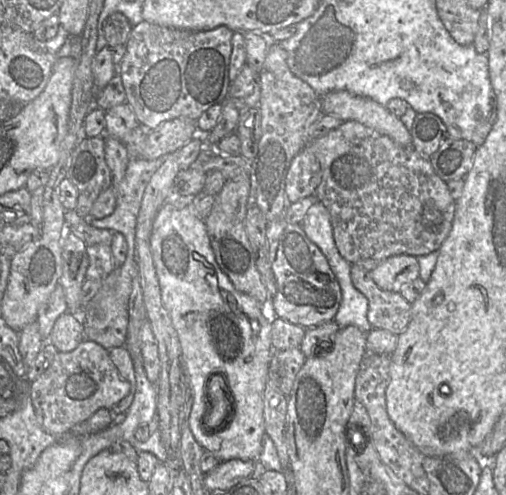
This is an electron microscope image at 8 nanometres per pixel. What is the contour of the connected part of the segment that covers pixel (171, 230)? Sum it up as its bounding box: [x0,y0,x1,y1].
[150,201,276,462]

